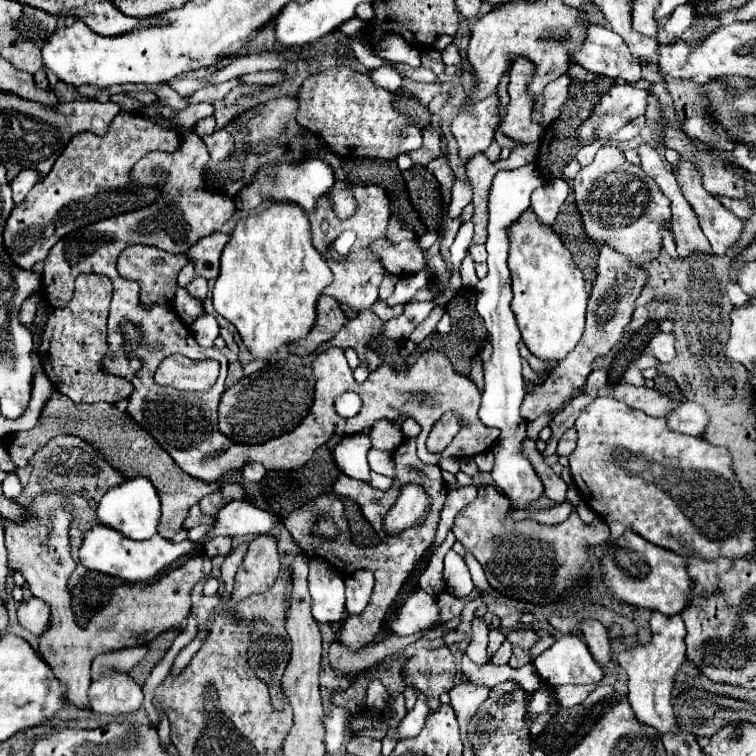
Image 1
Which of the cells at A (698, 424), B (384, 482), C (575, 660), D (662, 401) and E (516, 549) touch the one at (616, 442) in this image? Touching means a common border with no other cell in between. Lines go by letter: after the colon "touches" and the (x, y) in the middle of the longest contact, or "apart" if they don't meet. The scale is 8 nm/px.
A: touches (679, 431)
B: apart
C: apart
D: touches (634, 407)
E: touches (606, 525)

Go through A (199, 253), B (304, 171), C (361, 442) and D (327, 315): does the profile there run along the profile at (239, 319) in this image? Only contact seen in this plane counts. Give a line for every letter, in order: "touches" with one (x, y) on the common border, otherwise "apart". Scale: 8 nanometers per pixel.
A: touches (220, 257)
B: touches (291, 202)
C: apart
D: touches (312, 324)

